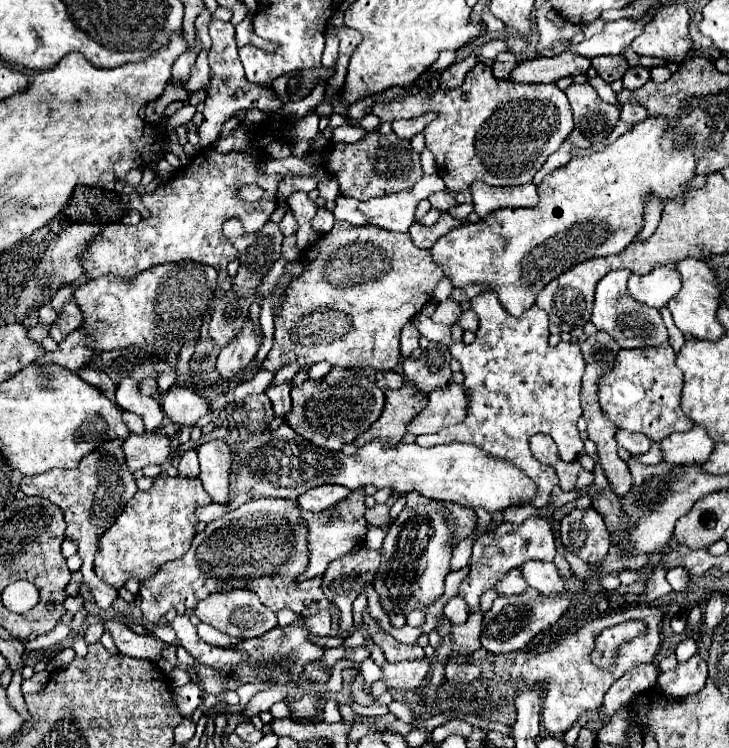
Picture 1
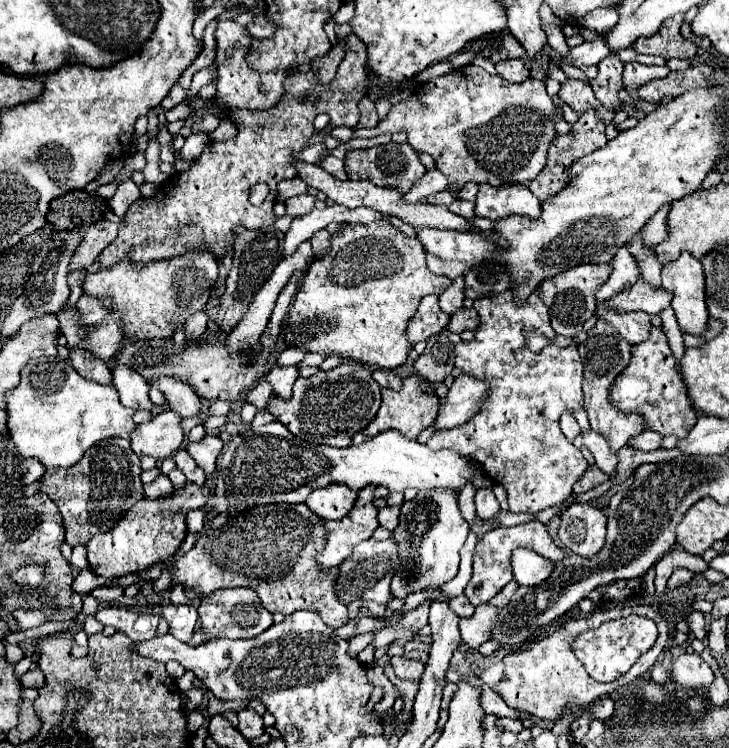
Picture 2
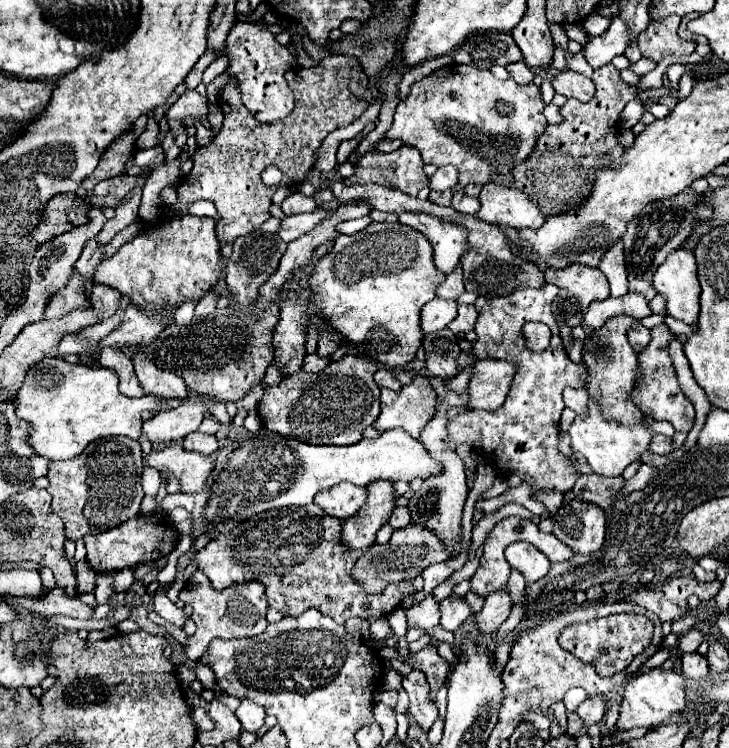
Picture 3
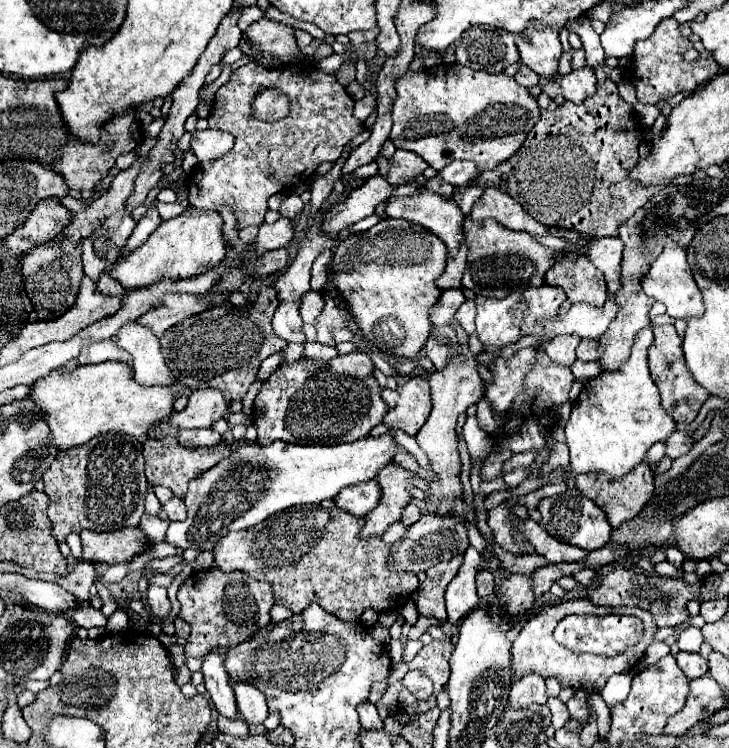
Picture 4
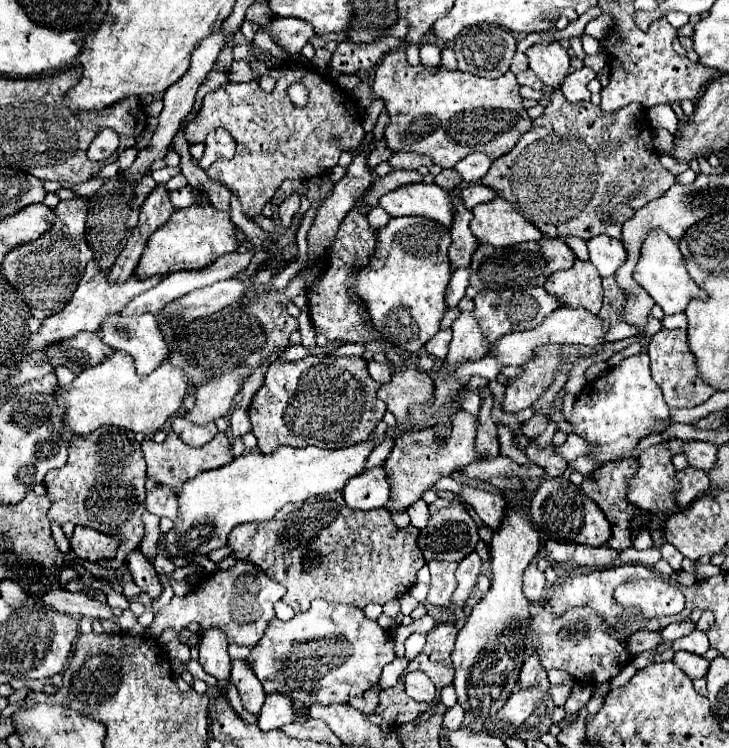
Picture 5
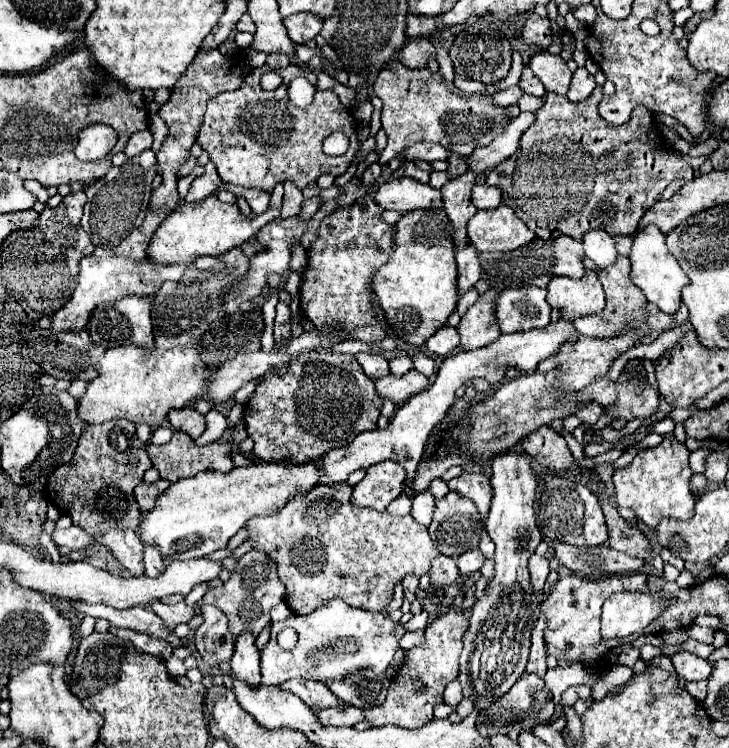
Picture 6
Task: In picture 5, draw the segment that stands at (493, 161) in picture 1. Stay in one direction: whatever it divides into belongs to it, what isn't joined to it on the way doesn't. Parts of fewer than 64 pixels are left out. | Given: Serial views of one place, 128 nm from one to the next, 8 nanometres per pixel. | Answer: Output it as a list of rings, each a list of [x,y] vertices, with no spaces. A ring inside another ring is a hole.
[[[400,40],[400,46],[392,52],[388,52],[382,62],[376,68],[374,78],[374,94],[384,100],[386,110],[390,114],[390,124],[386,128],[386,144],[390,150],[410,150],[418,154],[426,154],[432,158],[434,164],[440,168],[452,168],[458,160],[472,152],[484,152],[490,158],[500,158],[508,154],[520,136],[532,126],[532,118],[528,116],[528,110],[522,106],[520,98],[520,86],[516,82],[516,76],[512,72],[506,72],[504,76],[490,80],[472,76],[470,72],[460,70],[446,70],[444,66],[428,68],[428,66],[410,66],[406,62],[406,42]]]

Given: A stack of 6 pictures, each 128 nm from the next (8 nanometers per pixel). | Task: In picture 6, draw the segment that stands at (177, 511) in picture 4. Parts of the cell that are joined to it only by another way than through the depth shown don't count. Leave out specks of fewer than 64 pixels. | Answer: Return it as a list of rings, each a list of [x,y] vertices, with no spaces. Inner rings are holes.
[[[158,480],[158,482],[154,482],[154,484],[142,482],[142,484],[136,488],[136,492],[134,492],[134,496],[136,496],[140,508],[142,508],[144,512],[152,510],[154,504],[156,504],[156,498],[158,498],[168,486],[170,486],[168,480]]]

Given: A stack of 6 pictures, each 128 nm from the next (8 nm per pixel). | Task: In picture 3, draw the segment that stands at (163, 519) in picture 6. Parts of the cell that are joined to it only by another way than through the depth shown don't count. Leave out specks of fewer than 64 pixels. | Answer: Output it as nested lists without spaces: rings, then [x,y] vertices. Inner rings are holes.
[[[262,426],[254,434],[244,432],[230,440],[224,450],[216,452],[214,464],[218,464],[218,470],[208,476],[208,484],[202,492],[168,494],[160,502],[164,510],[182,506],[192,514],[192,538],[198,538],[202,532],[216,538],[222,532],[230,532],[242,520],[248,520],[248,516],[260,514],[268,508],[312,504],[316,492],[328,490],[340,482],[364,488],[376,480],[428,480],[442,470],[442,464],[434,460],[418,440],[400,428],[386,430],[376,440],[360,440],[352,446],[310,446],[294,438],[284,438]]]

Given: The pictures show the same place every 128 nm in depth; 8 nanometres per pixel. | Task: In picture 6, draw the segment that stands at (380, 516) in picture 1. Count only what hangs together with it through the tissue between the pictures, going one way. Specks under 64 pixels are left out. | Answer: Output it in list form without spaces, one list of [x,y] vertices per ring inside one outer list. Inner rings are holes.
[[[426,490],[426,492],[422,492],[422,494],[416,494],[414,498],[412,498],[412,518],[418,522],[418,524],[422,524],[422,526],[428,526],[430,524],[430,520],[432,520],[432,514],[434,514],[434,504],[436,504],[436,500],[434,500],[434,496],[430,494],[430,490]]]

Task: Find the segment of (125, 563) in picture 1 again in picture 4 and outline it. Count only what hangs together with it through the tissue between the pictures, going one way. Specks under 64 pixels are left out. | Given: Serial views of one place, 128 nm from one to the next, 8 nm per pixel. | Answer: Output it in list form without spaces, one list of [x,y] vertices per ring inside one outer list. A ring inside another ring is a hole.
[[[122,528],[110,532],[92,532],[84,530],[82,536],[82,550],[86,562],[104,562],[104,564],[122,564],[130,562],[136,554],[146,552],[150,548],[146,534],[136,528]]]

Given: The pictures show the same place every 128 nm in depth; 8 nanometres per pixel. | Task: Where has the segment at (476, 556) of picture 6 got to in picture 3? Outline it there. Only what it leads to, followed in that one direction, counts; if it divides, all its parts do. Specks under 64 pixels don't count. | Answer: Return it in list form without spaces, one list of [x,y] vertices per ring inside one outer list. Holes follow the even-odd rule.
[[[448,596],[440,602],[440,626],[444,630],[456,632],[460,624],[464,624],[472,616],[470,606],[464,602],[464,598]]]

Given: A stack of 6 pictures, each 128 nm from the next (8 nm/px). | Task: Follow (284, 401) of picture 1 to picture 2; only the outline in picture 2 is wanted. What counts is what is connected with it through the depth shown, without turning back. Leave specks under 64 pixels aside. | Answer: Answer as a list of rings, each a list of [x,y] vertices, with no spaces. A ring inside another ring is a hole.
[[[274,366],[264,380],[272,386],[276,398],[290,400],[292,398],[292,384],[294,384],[296,378],[298,378],[298,368],[296,366],[286,366],[286,368]]]

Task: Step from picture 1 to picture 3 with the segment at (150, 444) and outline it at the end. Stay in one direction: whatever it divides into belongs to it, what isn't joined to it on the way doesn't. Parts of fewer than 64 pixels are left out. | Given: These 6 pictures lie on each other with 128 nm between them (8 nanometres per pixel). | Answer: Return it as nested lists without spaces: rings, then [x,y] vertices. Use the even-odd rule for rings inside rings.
[[[192,396],[178,408],[162,410],[146,420],[142,426],[142,436],[146,436],[152,444],[178,442],[190,432],[196,432],[204,416],[208,416],[208,404],[204,404],[200,396]]]

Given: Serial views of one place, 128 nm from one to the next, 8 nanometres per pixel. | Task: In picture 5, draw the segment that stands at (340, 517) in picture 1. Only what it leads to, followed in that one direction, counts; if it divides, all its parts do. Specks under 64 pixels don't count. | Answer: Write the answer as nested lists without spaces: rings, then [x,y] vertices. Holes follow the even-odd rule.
[[[458,410],[452,418],[452,434],[448,440],[440,440],[432,428],[422,428],[422,430],[408,430],[404,434],[396,436],[396,446],[392,454],[388,456],[384,470],[388,476],[390,484],[390,500],[386,502],[386,510],[390,514],[404,512],[414,500],[420,500],[420,496],[440,480],[440,476],[450,476],[450,472],[468,466],[470,462],[480,460],[480,454],[474,450],[474,440],[476,440],[476,428],[478,420],[476,416]]]

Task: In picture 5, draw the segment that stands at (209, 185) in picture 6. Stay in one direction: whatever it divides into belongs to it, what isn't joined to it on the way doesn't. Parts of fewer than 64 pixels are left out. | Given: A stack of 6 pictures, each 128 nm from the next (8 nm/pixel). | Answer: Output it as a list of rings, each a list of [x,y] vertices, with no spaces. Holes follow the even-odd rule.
[[[224,128],[210,130],[208,136],[206,136],[204,146],[206,146],[206,150],[204,150],[204,156],[200,160],[202,168],[208,168],[212,162],[215,162],[219,158],[231,159],[236,151],[234,138]],[[186,186],[186,188],[182,188],[182,190],[170,192],[170,202],[172,202],[174,208],[190,206],[190,204],[194,204],[196,200],[198,200],[198,190],[194,190],[194,188],[190,188],[190,186]]]

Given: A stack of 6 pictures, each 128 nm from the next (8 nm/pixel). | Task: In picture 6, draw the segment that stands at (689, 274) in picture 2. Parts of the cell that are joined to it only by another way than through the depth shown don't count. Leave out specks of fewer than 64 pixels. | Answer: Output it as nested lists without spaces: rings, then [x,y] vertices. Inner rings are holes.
[[[650,224],[644,230],[636,232],[632,238],[634,238],[634,244],[632,244],[632,254],[630,254],[630,264],[632,264],[630,280],[646,294],[648,302],[654,302],[662,312],[666,314],[678,312],[682,304],[682,298],[680,298],[682,288],[690,284],[690,280],[680,268],[680,264],[676,264],[676,258],[666,248],[666,236],[654,224]]]

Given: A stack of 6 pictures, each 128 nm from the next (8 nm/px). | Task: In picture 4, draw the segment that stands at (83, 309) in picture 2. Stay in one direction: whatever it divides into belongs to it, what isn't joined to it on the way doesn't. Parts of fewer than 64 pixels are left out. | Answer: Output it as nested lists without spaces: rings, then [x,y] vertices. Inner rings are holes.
[[[102,272],[102,276],[100,276],[100,280],[96,282],[96,290],[100,292],[100,294],[106,294],[106,296],[124,296],[124,288],[116,282],[116,280],[112,280],[112,276],[108,274],[108,272]]]

